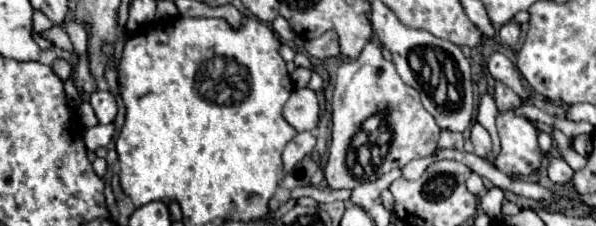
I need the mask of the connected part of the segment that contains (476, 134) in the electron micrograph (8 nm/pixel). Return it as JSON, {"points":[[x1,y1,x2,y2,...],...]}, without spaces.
{"points":[[475,122,471,126,471,142,475,146,475,154,477,156,485,158,485,156,491,154,491,136,489,136,489,132,479,122]]}

